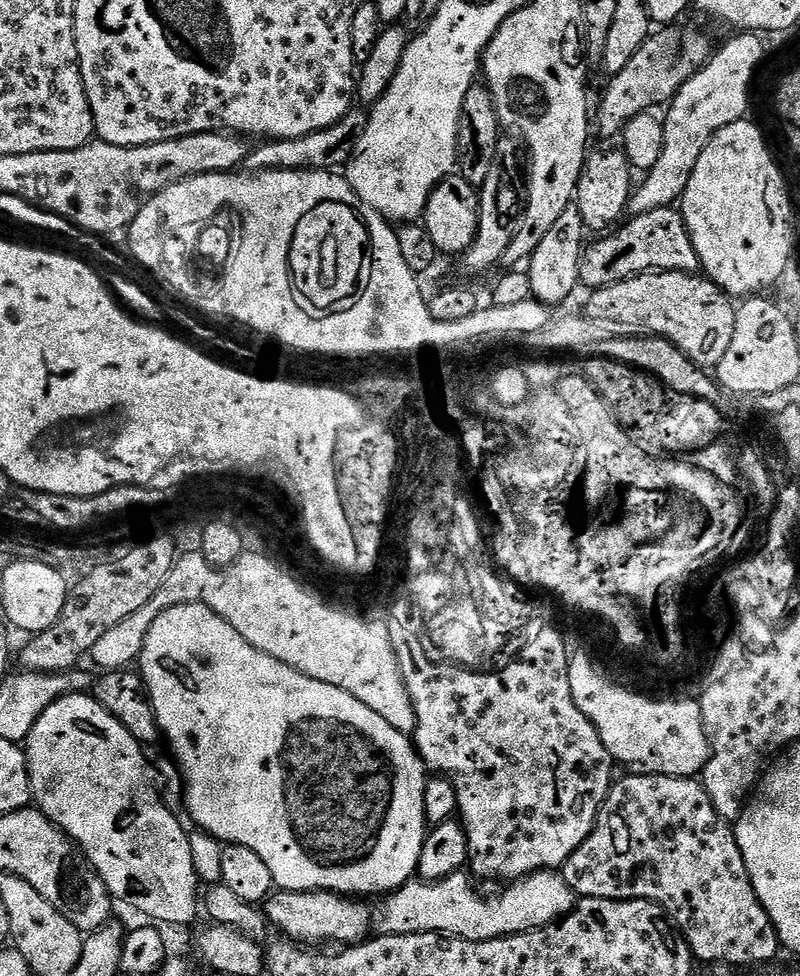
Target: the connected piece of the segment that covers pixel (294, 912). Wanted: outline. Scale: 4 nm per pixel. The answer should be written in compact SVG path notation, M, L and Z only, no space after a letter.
M273 891L266 901L266 917L269 925L276 928L289 940L305 946L347 946L369 939L374 928L374 912L367 908L365 901L351 896L341 896L339 892L285 892Z

